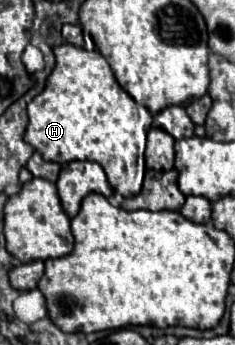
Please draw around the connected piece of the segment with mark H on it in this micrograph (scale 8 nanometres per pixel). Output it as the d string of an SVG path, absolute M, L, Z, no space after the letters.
M64 43L60 47L54 47L56 55L56 67L48 77L46 89L36 95L28 103L28 117L30 123L26 127L26 143L30 143L46 161L54 161L60 165L66 165L70 161L94 161L102 165L108 183L116 193L122 197L134 197L142 189L146 173L145 149L147 133L152 127L152 115L146 107L138 105L116 81L108 61L98 51L86 51L84 47L76 47L70 43Z

